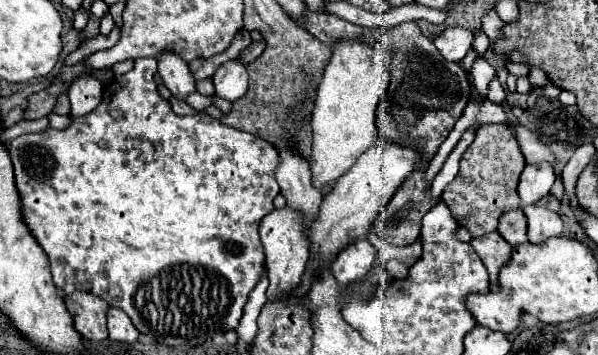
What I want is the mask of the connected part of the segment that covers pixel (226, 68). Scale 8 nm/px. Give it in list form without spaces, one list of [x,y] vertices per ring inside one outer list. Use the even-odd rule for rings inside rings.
[[[241,60],[225,62],[213,74],[213,84],[215,84],[217,96],[221,96],[225,100],[231,100],[231,102],[245,94],[247,80],[249,80],[247,64],[241,62]]]

